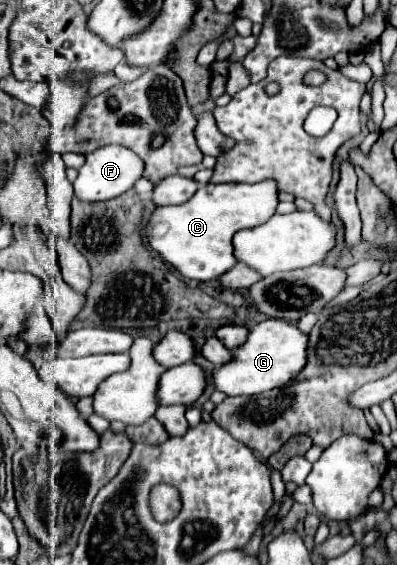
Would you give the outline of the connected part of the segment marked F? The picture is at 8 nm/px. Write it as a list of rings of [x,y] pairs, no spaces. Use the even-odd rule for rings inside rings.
[[[106,145],[86,155],[86,163],[80,167],[80,173],[74,181],[74,193],[82,201],[106,201],[132,189],[136,179],[142,177],[142,171],[144,163],[132,149],[126,149],[122,145]]]

